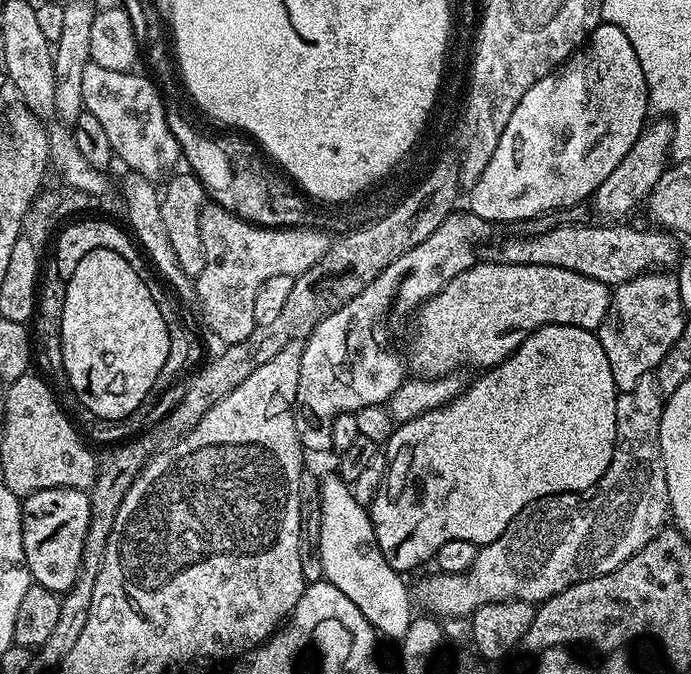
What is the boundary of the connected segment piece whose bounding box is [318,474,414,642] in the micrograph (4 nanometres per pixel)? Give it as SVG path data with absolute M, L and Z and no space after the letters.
M336 474L319 481L318 503L320 511L318 557L321 562L323 579L338 586L338 590L342 590L342 594L346 594L346 598L350 598L350 602L354 602L354 606L358 606L358 610L362 612L362 618L366 618L366 622L370 622L370 626L376 629L381 637L389 636L390 639L397 640L397 642L403 641L406 630L414 618L414 611L412 612L414 600L410 595L410 588L404 585L405 577L388 565L382 550L376 544L369 509L356 501L351 487Z

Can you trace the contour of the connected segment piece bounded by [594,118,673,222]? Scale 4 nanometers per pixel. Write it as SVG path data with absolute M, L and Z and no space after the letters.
M656 118L645 123L638 142L630 146L630 154L626 154L626 158L618 162L618 167L606 177L606 182L602 182L602 186L595 190L596 208L602 215L608 216L604 218L612 222L619 221L627 212L634 211L639 204L641 207L647 201L655 183L662 178L664 170L670 164L672 130L672 121L667 118Z

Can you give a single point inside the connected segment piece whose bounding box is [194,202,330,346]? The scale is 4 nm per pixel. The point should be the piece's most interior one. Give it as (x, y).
(240, 255)

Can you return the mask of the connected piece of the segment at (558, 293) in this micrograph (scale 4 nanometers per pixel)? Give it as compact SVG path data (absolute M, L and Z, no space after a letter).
M491 263L473 264L458 274L458 278L450 278L442 291L417 307L414 313L416 341L412 344L412 353L406 356L411 371L413 368L417 377L450 376L457 371L459 364L473 364L476 370L487 370L502 363L511 352L518 350L526 337L543 324L569 324L596 330L606 318L612 301L607 284L586 278L574 270L562 270L560 266Z

